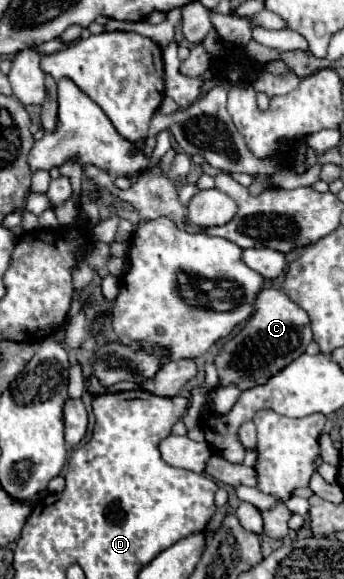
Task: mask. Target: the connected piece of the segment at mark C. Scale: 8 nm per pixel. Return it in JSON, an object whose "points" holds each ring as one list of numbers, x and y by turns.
{"points":[[263,288,259,298,255,300,255,312,243,330,233,336,223,350,215,358,215,366,219,372,219,386,227,386,237,382,241,390,247,390,257,384,265,384,265,380,287,366,291,360,301,356,307,344,313,340,307,312,293,302,279,288]]}

